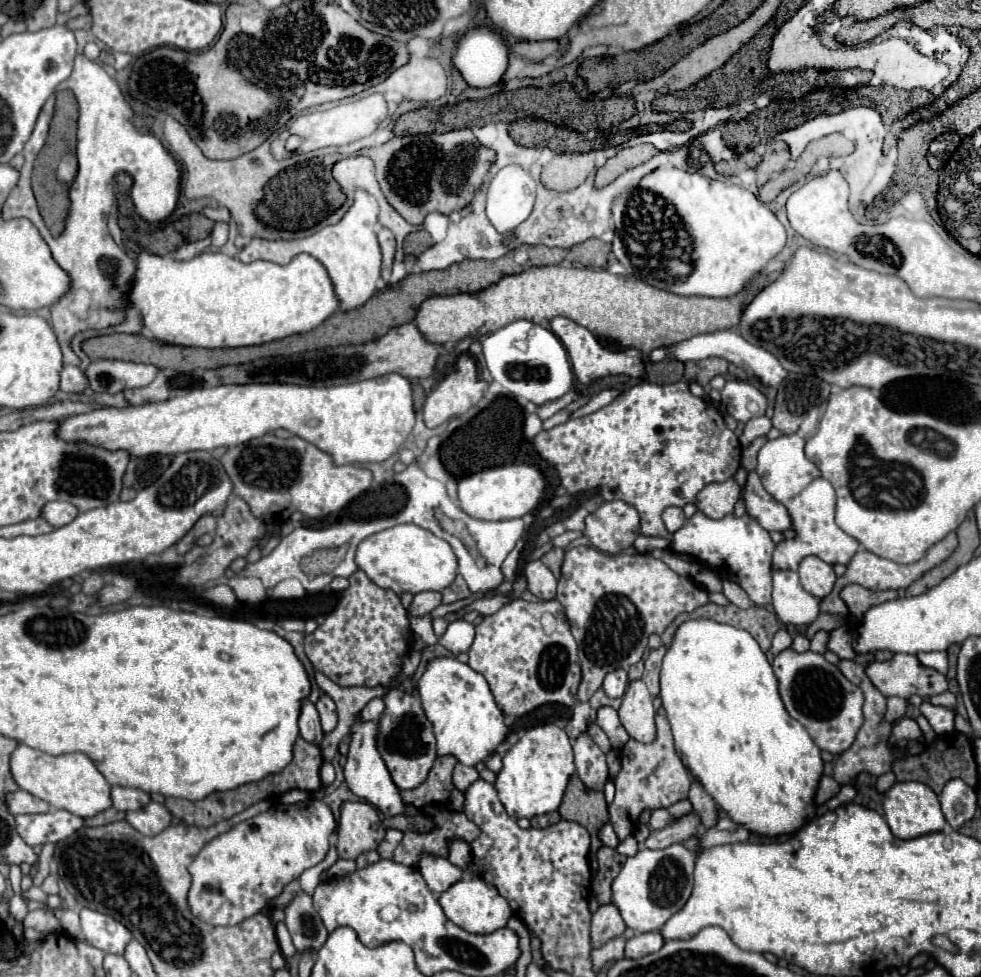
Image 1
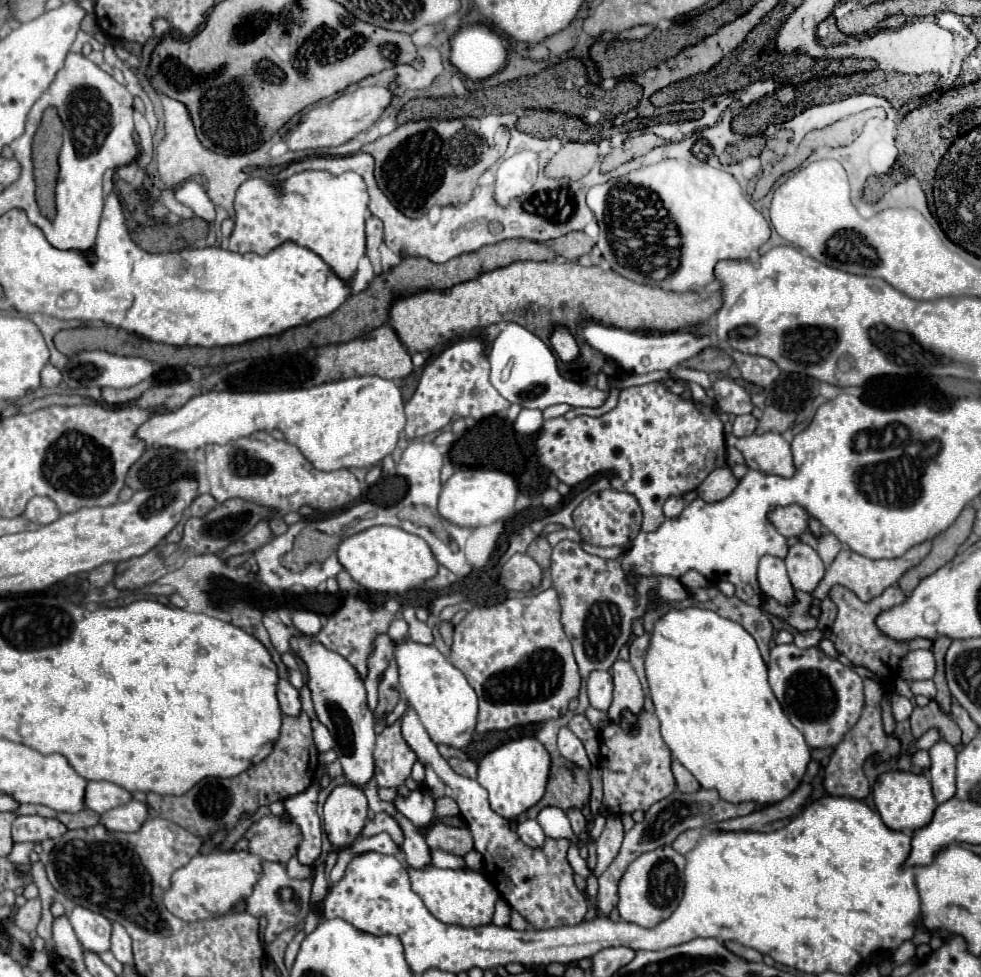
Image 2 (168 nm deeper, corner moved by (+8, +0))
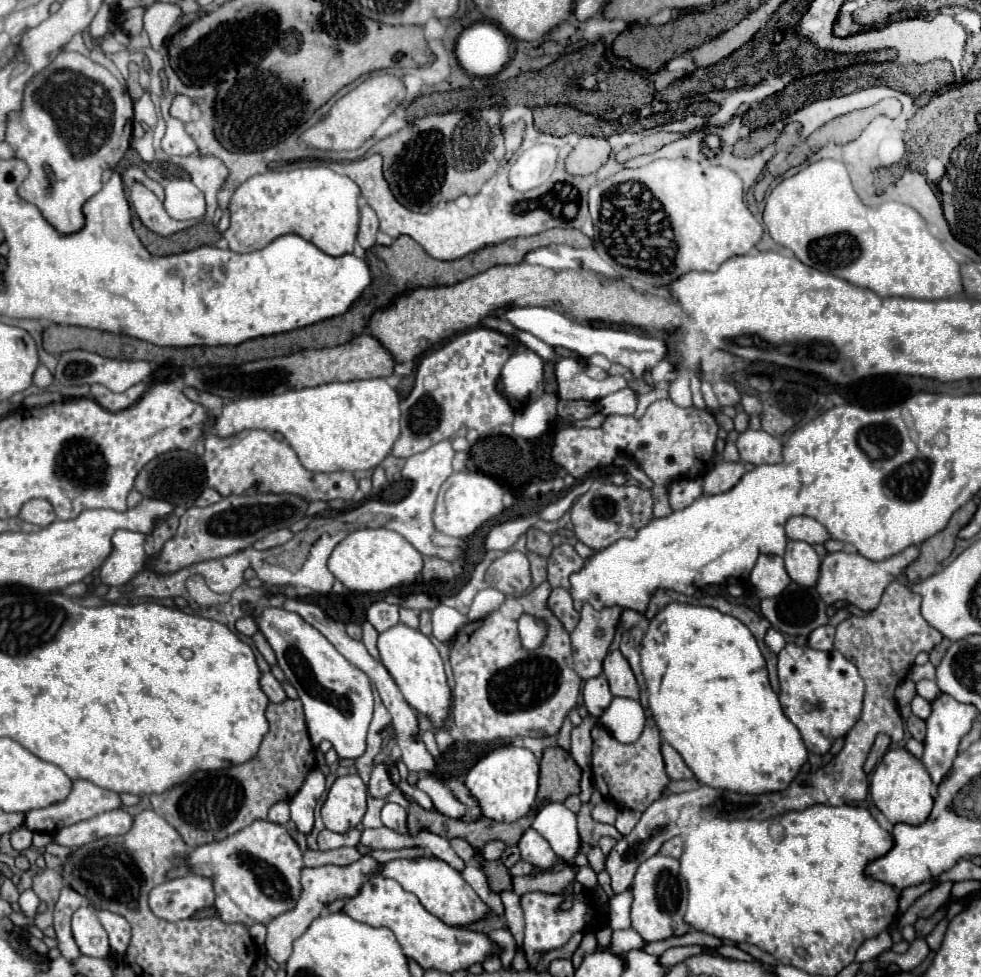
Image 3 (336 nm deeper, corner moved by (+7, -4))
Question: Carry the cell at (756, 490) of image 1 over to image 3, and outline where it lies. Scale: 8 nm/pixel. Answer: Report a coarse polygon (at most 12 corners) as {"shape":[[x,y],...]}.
{"shape":[[790,517],[786,535],[794,541],[824,543],[830,535],[812,517]]}

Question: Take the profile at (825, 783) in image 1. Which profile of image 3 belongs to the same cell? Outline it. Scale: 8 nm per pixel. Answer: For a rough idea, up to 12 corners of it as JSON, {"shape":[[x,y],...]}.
{"shape":[[672,837],[660,849],[662,855],[680,859],[682,837]]}

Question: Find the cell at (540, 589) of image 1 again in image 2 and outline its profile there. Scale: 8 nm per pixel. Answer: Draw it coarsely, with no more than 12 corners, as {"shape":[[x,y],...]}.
{"shape":[[515,553],[499,571],[507,591],[531,591],[541,583],[541,567]]}

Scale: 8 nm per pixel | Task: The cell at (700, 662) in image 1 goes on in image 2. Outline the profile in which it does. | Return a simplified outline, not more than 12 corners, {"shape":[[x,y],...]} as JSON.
{"shape":[[667,611],[645,673],[703,789],[777,803],[809,747],[755,639]]}

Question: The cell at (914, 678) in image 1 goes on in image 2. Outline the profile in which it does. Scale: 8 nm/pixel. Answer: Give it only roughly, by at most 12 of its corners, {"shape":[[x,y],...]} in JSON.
{"shape":[[913,681],[913,695],[925,695],[929,699],[935,697],[935,683]]}

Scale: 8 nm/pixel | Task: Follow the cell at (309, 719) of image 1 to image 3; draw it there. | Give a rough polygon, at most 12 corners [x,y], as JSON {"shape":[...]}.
{"shape":[[262,673],[262,691],[274,703],[288,697],[272,673]]}

